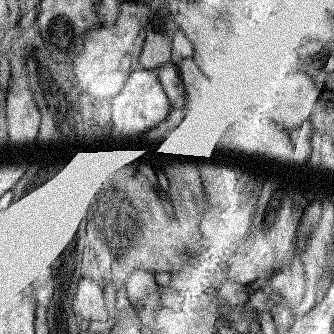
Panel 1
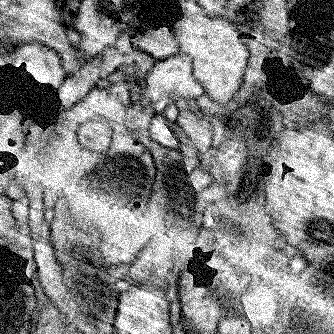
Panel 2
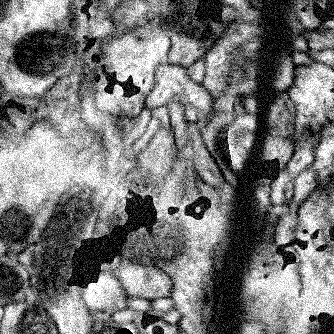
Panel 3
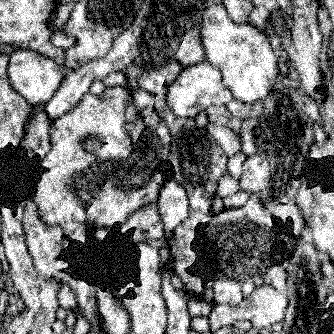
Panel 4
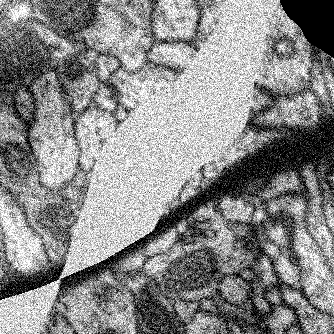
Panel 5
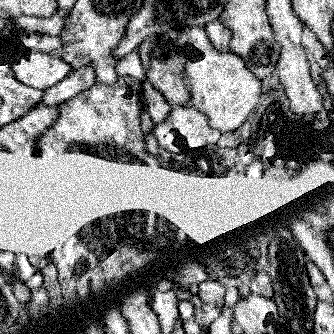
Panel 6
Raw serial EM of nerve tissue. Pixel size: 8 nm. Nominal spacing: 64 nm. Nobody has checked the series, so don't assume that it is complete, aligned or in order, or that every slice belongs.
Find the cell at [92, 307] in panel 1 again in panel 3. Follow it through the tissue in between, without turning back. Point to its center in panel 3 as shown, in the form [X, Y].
[99, 290]

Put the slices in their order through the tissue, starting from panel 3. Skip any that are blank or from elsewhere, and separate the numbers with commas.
3, 2, 4, 6, 5, 1

